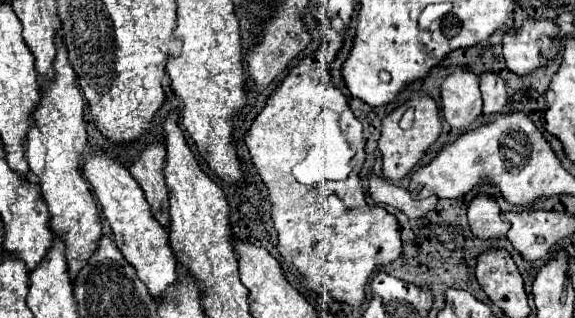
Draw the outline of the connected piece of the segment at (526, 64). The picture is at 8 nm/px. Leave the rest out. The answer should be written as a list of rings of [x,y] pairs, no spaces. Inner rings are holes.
[[[527,18],[521,28],[503,32],[503,58],[507,68],[515,74],[529,74],[531,70],[541,66],[539,38],[541,34],[555,38],[557,30],[559,28],[553,20]]]

